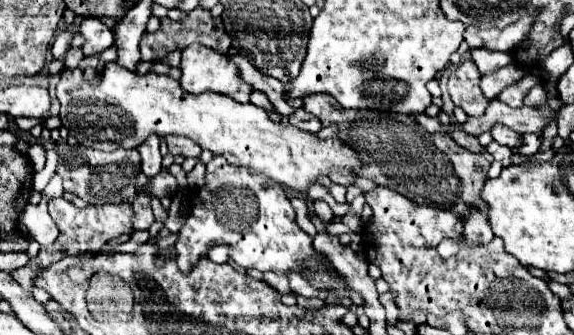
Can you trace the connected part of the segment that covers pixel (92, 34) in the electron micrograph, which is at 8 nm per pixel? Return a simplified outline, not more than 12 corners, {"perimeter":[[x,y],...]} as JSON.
{"perimeter":[[94,17],[80,23],[84,57],[100,55],[114,43],[112,31]]}

